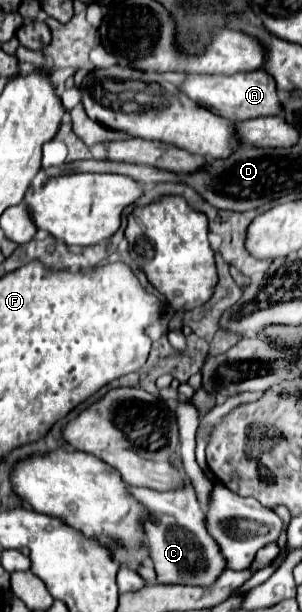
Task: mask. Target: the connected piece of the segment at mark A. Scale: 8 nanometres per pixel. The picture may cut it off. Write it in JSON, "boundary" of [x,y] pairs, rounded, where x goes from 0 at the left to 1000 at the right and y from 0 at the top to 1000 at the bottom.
{"boundary":[[[877,114],[844,118],[798,118],[772,124],[659,124],[659,121],[619,121],[613,134],[599,137],[599,147],[646,163],[659,173],[679,173],[685,180],[705,180],[719,190],[745,190],[772,199],[811,199],[851,190],[924,190],[937,180],[937,170],[917,157],[917,141],[897,121]]]}

